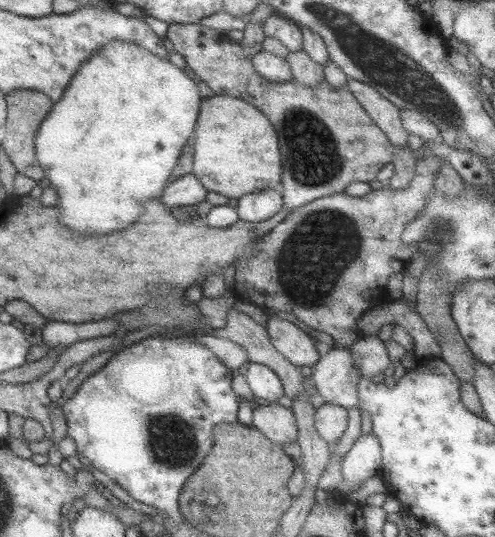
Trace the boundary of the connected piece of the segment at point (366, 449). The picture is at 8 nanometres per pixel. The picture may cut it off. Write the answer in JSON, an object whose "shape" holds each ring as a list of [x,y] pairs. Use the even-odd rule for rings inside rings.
{"shape":[[[374,430],[363,434],[343,458],[344,481],[348,485],[361,484],[380,474],[383,448]]]}

